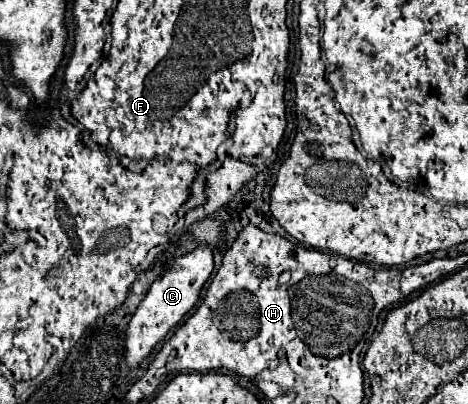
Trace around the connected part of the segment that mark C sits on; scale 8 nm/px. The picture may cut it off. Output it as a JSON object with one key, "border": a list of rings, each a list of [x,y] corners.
{"border":[[[200,245],[192,253],[176,259],[166,269],[166,273],[152,283],[152,287],[148,289],[146,297],[138,305],[138,309],[126,329],[124,347],[126,347],[126,365],[130,369],[138,369],[140,363],[152,353],[152,349],[170,333],[170,329],[174,329],[178,325],[178,321],[194,307],[212,269],[214,269],[212,249],[208,245]]]}

